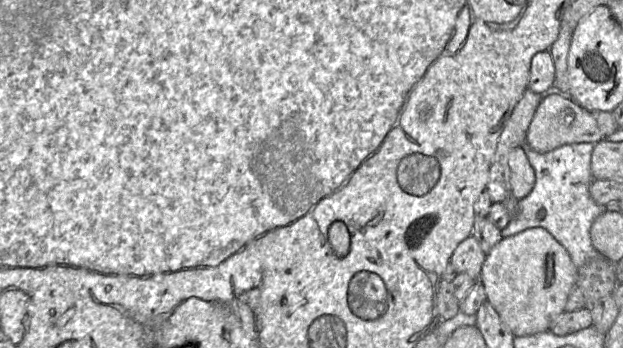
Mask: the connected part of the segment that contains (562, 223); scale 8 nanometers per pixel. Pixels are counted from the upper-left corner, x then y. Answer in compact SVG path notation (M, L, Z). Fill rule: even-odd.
M525 142L521 147L535 171L535 185L529 195L518 201L517 214L501 231L502 237L540 227L547 230L566 249L577 268L600 256L590 237L594 220L604 211L604 206L598 205L589 192L594 180L591 173L594 143L566 144L547 153L538 153Z

